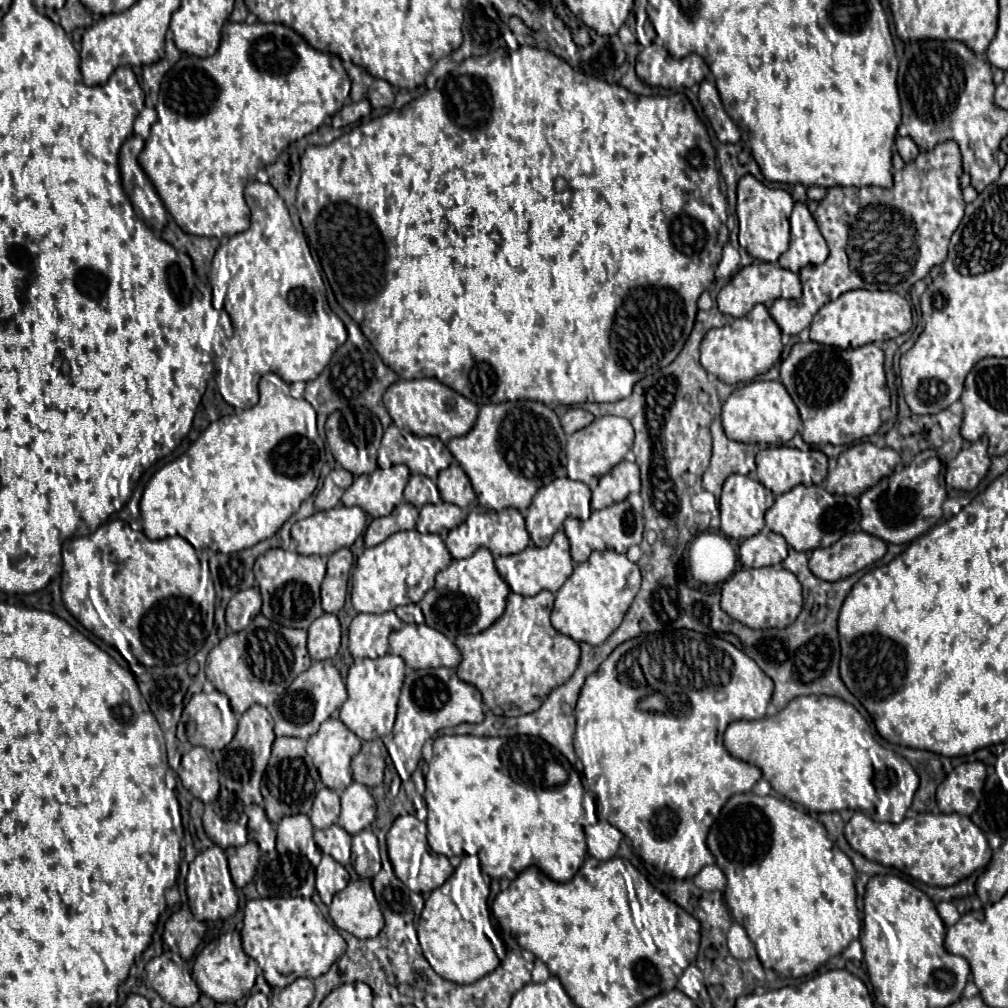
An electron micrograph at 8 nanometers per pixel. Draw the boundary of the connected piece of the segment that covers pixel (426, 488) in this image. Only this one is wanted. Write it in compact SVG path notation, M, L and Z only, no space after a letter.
M416 473L410 477L404 489L404 499L412 503L416 509L422 509L428 503L436 504L441 501L435 481Z

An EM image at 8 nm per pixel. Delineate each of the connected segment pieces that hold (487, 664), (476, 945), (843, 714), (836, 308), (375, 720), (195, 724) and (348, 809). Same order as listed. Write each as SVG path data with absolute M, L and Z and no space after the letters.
M540 591L534 597L510 593L504 615L490 629L478 635L458 635L456 637L456 647L462 653L458 677L474 685L482 693L484 703L490 707L494 715L518 717L518 715L536 711L542 705L542 701L548 697L548 693L554 687L566 683L576 671L578 661L580 661L580 647L572 637L566 637L552 627L550 623L552 607L554 607L554 593L550 591Z
M464 855L454 875L426 899L418 923L418 939L428 963L440 977L468 985L492 973L504 959L506 949L492 925L488 895L490 886L480 871L478 857Z
M804 695L774 717L730 723L724 747L734 757L758 765L776 793L802 803L808 811L854 809L874 821L900 823L912 805L918 775L902 755L884 749L867 731L871 728L866 719L844 699Z
M856 289L840 295L836 301L826 303L814 317L810 325L810 339L816 343L854 349L876 341L894 339L912 327L912 307L910 303L894 291L866 291Z
M390 653L378 659L354 659L354 665L350 667L346 677L348 699L340 707L342 723L364 741L390 735L396 719L400 687L404 685L404 675L406 675L406 665L402 657Z
M198 693L190 699L190 703L184 707L182 723L186 725L186 735L192 747L206 747L206 749L224 749L232 737L236 735L238 719L230 707L230 701L224 693Z
M354 781L350 787L344 789L340 827L344 827L350 835L356 835L374 821L374 815L376 815L376 801L370 795L368 787Z

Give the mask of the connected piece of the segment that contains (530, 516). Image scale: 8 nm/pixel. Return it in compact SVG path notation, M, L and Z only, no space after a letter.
M568 469L566 477L562 479L554 479L550 485L542 487L532 505L528 507L526 513L526 527L530 533L530 539L536 547L546 547L552 541L552 535L562 529L562 523L566 517L576 517L576 519L588 519L590 517L590 489L580 483L580 481L572 481L568 479Z

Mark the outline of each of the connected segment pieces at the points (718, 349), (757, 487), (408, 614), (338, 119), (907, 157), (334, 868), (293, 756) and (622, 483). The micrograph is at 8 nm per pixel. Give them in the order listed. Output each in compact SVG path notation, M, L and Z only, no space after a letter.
M756 305L748 315L734 319L730 325L720 329L710 329L702 339L700 347L700 363L702 367L716 375L720 381L736 385L736 383L750 383L754 377L766 373L782 353L780 341L780 327L770 317L764 305Z
M730 475L724 483L720 495L720 531L730 539L748 539L762 531L764 527L764 513L772 507L774 493L768 491L760 481L754 481L746 475Z
M417 604L399 606L398 609L396 609L396 615L398 615L404 623L408 624L422 624L425 622L424 615Z
M362 99L358 103L346 103L336 115L334 115L334 127L344 127L344 125L352 125L358 123L366 117L370 117L370 101Z
M898 137L898 139L896 139L896 149L898 149L900 157L902 157L906 163L914 161L914 159L920 155L920 151L918 151L918 147L916 147L916 143L914 143L912 137Z
M323 854L320 865L316 867L316 889L320 893L320 899L330 905L332 897L342 891L350 881L348 871L344 865L336 863L330 855Z
M278 737L272 745L272 757L262 781L262 795L264 795L264 809L272 825L276 825L286 815L296 813L310 813L314 795L318 793L320 785L320 771L314 767L312 759L306 753L306 741L298 737Z
M622 461L606 473L592 491L592 509L604 509L612 503L624 501L630 493L640 491L640 471L636 463Z

